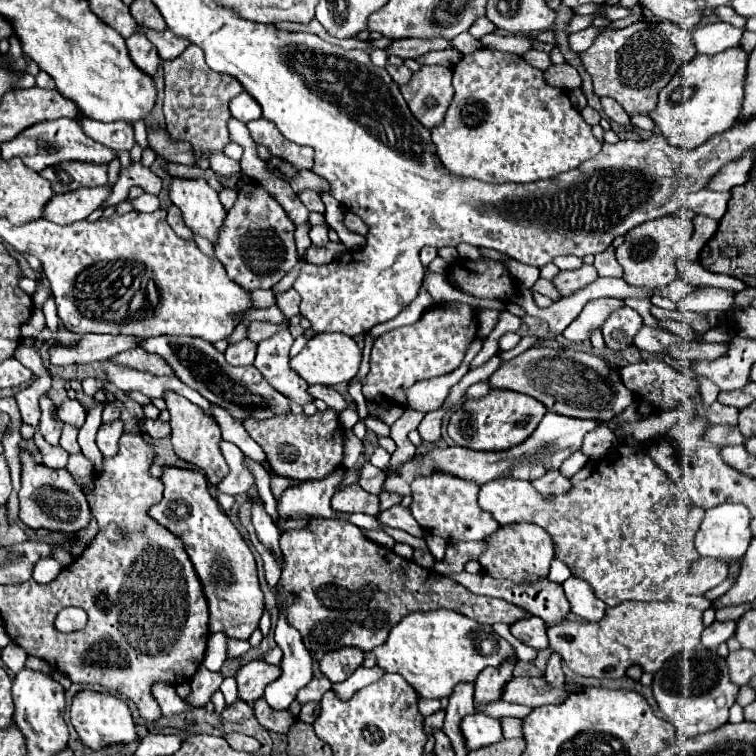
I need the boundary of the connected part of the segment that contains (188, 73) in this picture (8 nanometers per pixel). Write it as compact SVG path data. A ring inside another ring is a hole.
M189 46L179 58L163 62L163 72L165 72L163 112L171 138L189 142L197 154L201 148L207 154L209 150L223 150L223 146L229 142L227 132L227 120L231 118L229 100L243 90L239 80L227 74L213 72L205 64L203 50L199 50L197 46Z

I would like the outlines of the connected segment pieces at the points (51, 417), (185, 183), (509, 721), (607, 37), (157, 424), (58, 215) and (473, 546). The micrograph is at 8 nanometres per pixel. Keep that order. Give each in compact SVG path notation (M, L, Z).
M41 396L39 404L41 404L41 410L43 410L39 430L41 430L43 438L45 438L49 444L57 446L57 444L59 444L59 436L61 436L61 428L63 428L63 422L59 422L59 420L55 418L55 404L53 404L47 396Z
M171 178L169 198L195 234L205 236L209 242L217 240L227 212L219 202L217 190L213 190L205 178Z
M503 718L503 736L505 738L519 738L521 736L521 720L519 718Z
M637 22L627 28L603 30L593 44L581 52L583 68L591 74L593 92L617 100L627 114L649 114L657 106L659 90L673 78L673 74L693 60L693 40L673 22Z
M145 418L143 420L143 424L139 426L139 430L143 432L143 434L149 434L151 438L167 438L169 434L171 434L171 426L169 424L165 424L165 422L161 422L161 420L149 420L149 418Z
M111 186L97 188L79 188L67 194L55 194L45 206L45 218L55 224L73 224L77 220L85 220L107 196L111 194Z
M461 542L461 544L447 544L447 552L445 552L445 560L443 562L435 562L435 570L439 574L447 574L451 572L461 572L465 568L467 560L477 560L479 554L483 554L485 550L485 542Z

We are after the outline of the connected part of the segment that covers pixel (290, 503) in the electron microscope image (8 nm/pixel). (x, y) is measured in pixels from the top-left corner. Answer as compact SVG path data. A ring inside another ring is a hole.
M345 468L333 470L329 476L321 480L307 480L297 486L287 488L277 504L277 512L281 516L323 516L331 519L333 514L349 516L349 513L335 512L331 508L331 496L335 494L337 486L345 480Z

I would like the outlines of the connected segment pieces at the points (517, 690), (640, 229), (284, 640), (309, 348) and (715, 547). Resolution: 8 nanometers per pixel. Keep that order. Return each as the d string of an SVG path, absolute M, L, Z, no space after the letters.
M513 678L503 692L503 700L525 704L531 708L543 704L559 704L565 702L565 688L551 688L541 678Z
M677 214L669 218L657 218L651 222L643 222L643 226L635 226L635 230L629 230L625 234L625 242L615 250L615 256L625 270L623 280L631 286L647 286L651 290L667 286L669 282L677 278L676 258L684 257L689 260L687 256L683 256L683 252L692 234L692 219L683 219L677 217Z
M279 614L279 622L275 628L275 642L283 650L281 658L281 676L265 688L265 700L271 708L283 710L295 700L297 692L307 686L313 678L313 658L309 650L303 646L301 634L287 626L283 614Z
M333 332L333 334L317 334L311 338L305 348L291 358L291 370L295 370L305 382L309 384L323 384L323 386L335 386L341 382L349 382L361 364L361 350L355 344L353 338Z
M731 502L715 506L705 512L701 528L695 536L695 548L701 556L717 558L717 560L723 560L725 564L731 564L733 560L741 560L753 540L753 532L749 524L751 524L751 512L747 510L747 506L731 504Z

